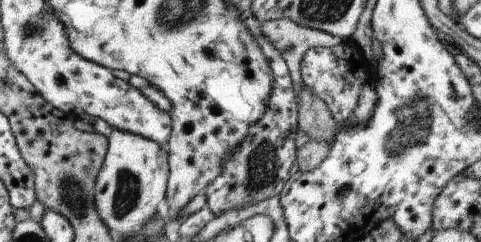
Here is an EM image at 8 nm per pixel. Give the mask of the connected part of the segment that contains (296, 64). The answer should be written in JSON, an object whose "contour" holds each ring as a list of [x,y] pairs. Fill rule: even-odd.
{"contour":[[[291,19],[267,20],[261,22],[261,33],[271,41],[271,45],[288,65],[294,93],[303,89],[301,59],[313,47],[333,47],[341,45],[345,39],[330,33],[299,25]]]}

